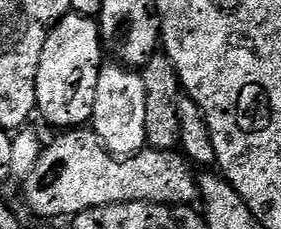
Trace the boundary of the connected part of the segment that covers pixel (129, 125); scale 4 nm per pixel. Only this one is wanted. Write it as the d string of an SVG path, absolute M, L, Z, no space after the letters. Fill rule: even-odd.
M114 62L103 65L97 78L90 124L114 156L125 158L143 151L147 147L146 86L141 73Z

